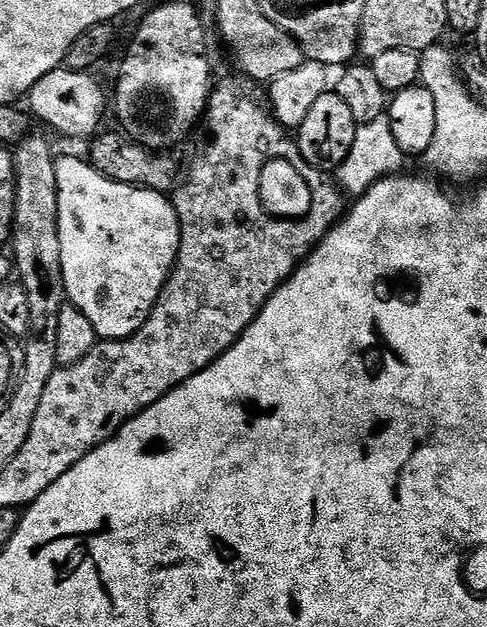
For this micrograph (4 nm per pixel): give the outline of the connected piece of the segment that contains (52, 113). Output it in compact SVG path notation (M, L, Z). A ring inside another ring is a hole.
M63 67L50 71L34 83L26 98L31 116L45 121L52 129L57 129L64 137L85 137L91 139L101 132L104 121L104 108L109 108L110 97L104 94L95 72L79 73Z

